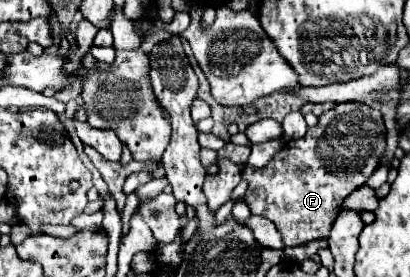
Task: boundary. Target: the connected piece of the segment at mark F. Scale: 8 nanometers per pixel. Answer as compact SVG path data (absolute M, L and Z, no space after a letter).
M338 103L332 111L322 113L320 123L316 127L310 127L302 139L288 141L284 149L278 151L268 165L260 169L252 165L244 167L242 179L248 183L244 201L248 203L252 215L266 217L278 227L286 247L296 247L314 239L328 239L330 225L334 225L344 199L352 191L362 187L368 181L368 177L376 171L376 167L382 161L384 147L386 127L380 111L362 103Z

